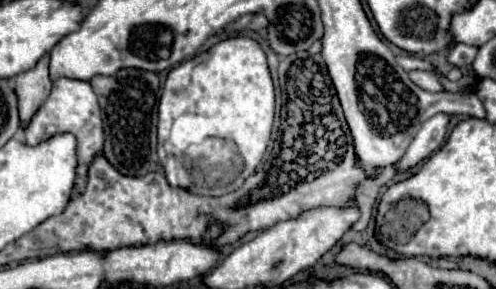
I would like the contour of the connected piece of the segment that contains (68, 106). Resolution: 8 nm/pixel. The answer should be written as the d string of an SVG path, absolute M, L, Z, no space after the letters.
M60 78L54 82L50 96L46 102L40 106L40 110L34 114L30 120L28 128L24 130L24 140L26 144L34 146L40 144L42 140L48 140L50 136L70 132L76 138L78 144L78 172L76 172L76 182L74 182L74 192L84 192L86 180L88 180L88 166L96 158L96 154L102 152L104 146L104 128L102 128L102 118L100 118L100 106L94 96L94 90L90 88L88 82L82 80L70 80L70 78Z

